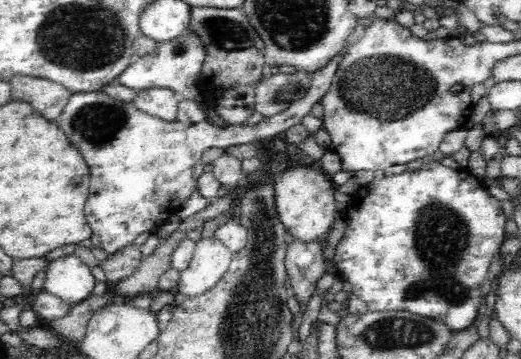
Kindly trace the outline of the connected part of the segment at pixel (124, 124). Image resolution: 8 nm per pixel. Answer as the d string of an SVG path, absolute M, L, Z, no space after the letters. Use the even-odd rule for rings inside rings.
M357 24L340 53L329 61L328 66L312 73L311 86L301 100L292 102L283 112L253 126L218 126L207 120L187 126L177 120L169 122L145 114L134 103L114 99L101 90L72 93L57 120L61 130L69 134L73 146L81 150L91 170L91 188L85 216L92 229L93 246L110 255L134 245L167 223L191 198L196 188L192 168L195 163L201 162L205 150L258 144L265 140L271 142L279 132L299 124L329 90L342 55L364 28L363 24Z

